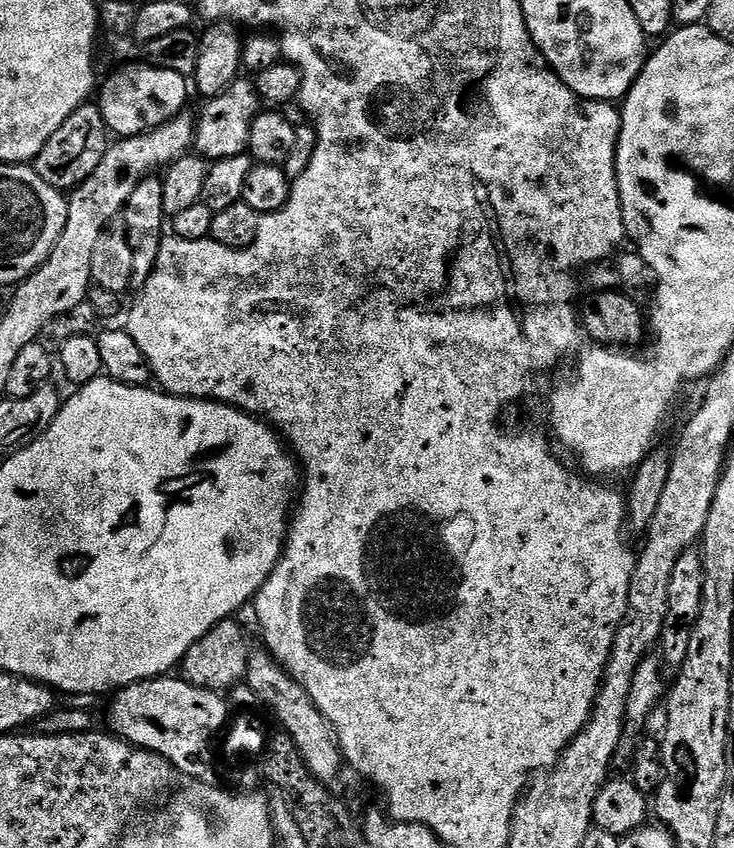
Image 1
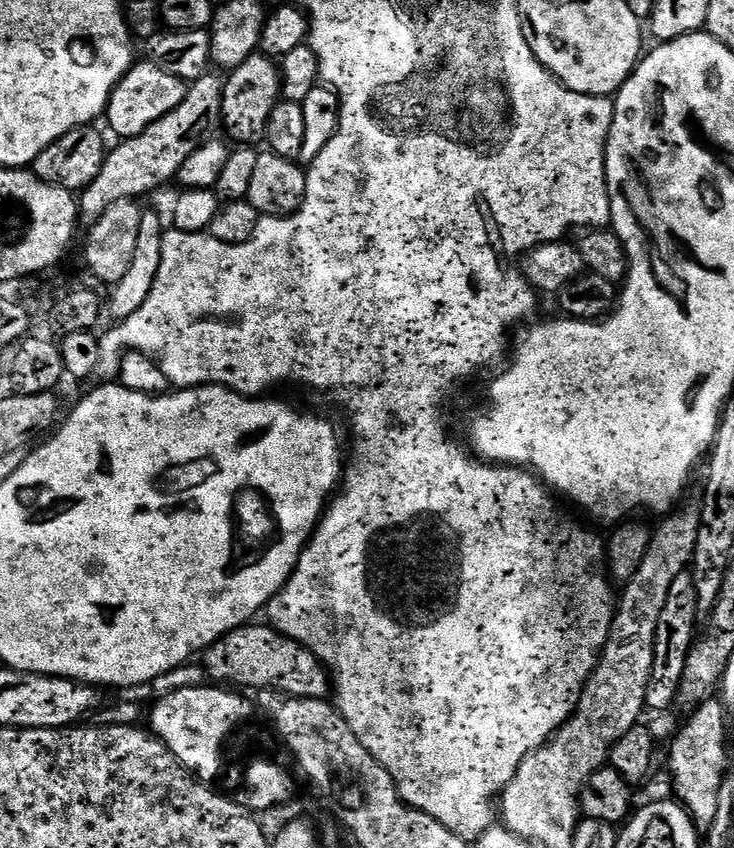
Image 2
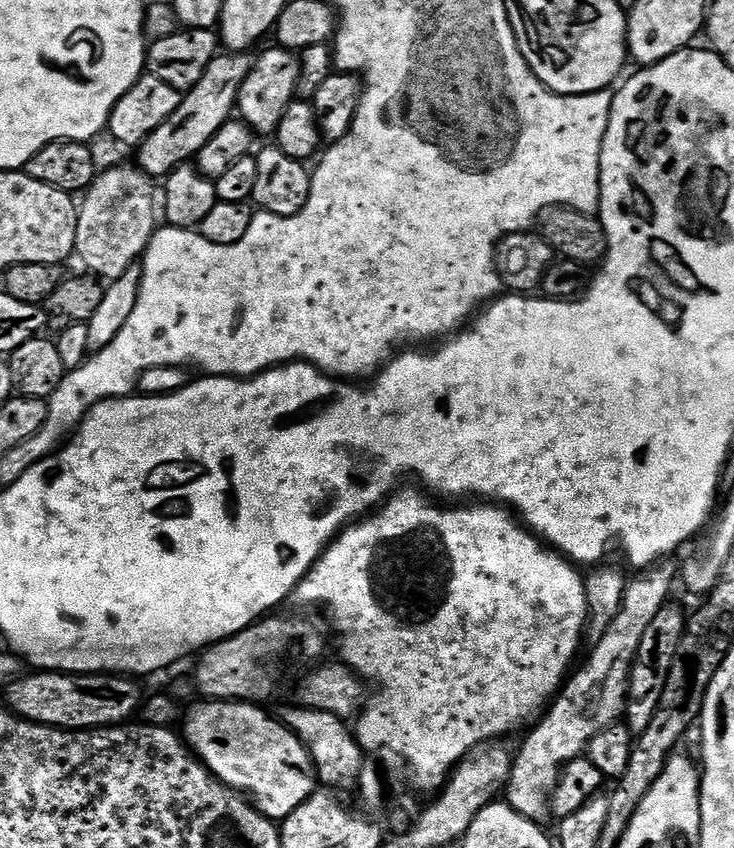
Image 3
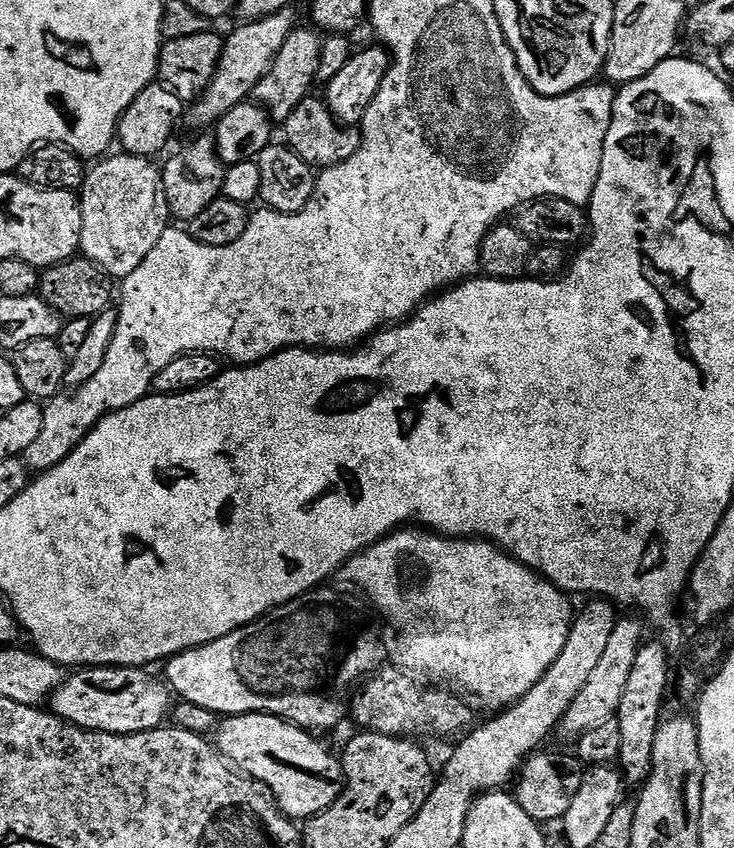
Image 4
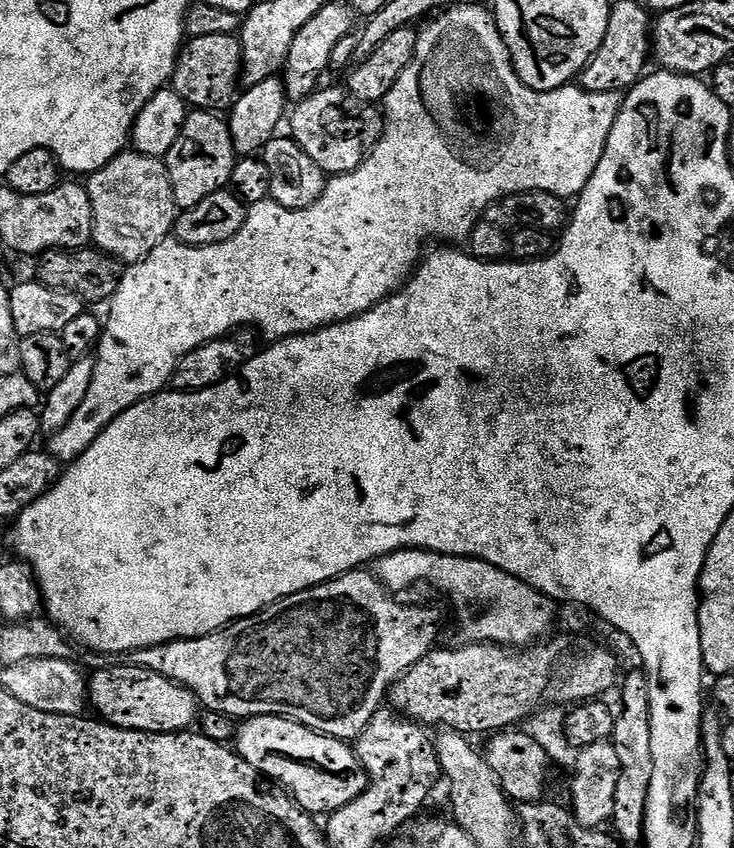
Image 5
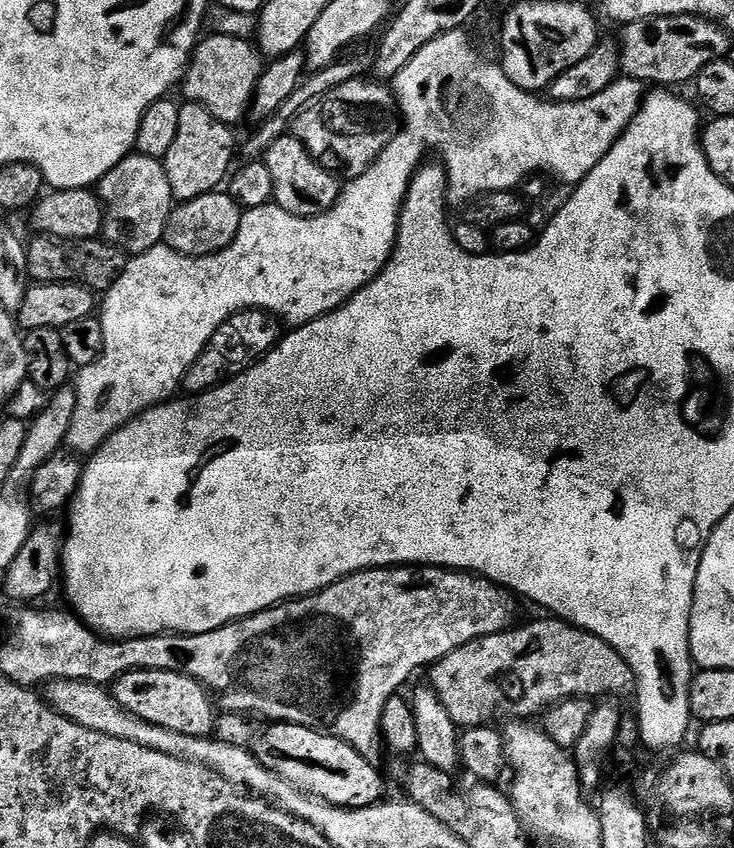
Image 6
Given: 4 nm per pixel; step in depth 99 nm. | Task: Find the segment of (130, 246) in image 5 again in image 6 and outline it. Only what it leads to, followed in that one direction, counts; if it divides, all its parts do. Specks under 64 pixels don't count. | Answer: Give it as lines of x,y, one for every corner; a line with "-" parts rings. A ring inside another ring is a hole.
130,154
114,170
110,170
101,178
98,185
98,195
104,206
104,230
103,239
110,244
116,244
128,254
139,254
150,250
154,245
161,243
164,239
164,231
168,225
168,219
174,207
172,191
170,190
170,178
166,178
166,170
161,161

